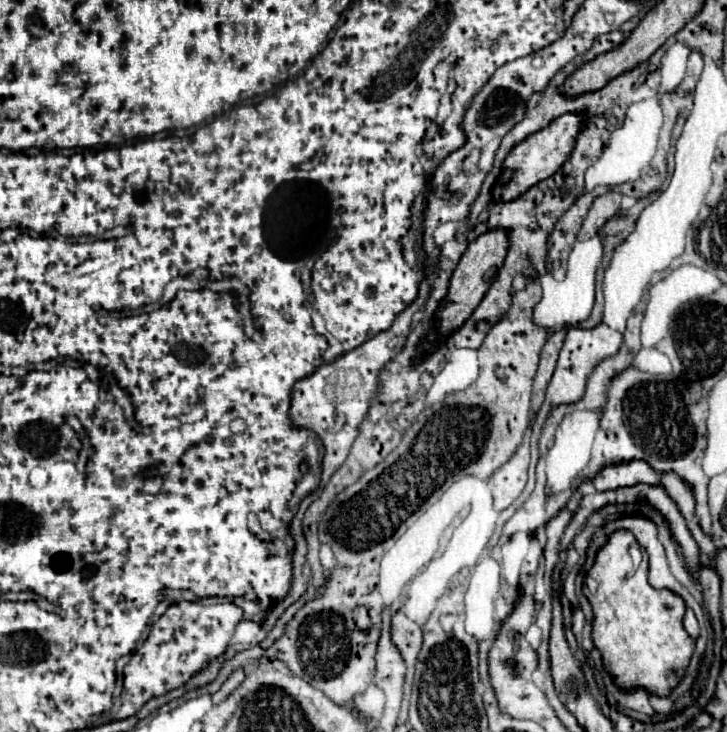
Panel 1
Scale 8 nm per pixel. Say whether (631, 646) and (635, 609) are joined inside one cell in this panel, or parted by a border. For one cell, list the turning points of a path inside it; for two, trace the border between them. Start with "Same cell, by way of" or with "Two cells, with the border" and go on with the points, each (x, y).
Same cell, by way of (636, 628)

